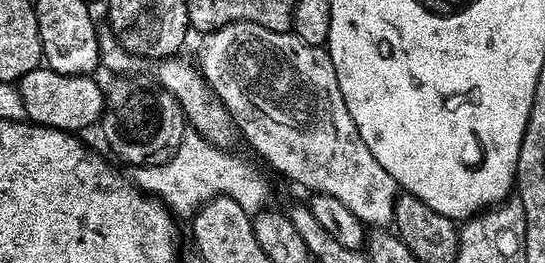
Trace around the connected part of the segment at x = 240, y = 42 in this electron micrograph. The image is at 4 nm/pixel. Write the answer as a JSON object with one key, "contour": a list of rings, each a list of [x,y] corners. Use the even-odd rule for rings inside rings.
{"contour":[[[233,22],[221,26],[217,30],[206,33],[202,37],[203,45],[199,48],[199,60],[197,59],[198,69],[201,71],[204,79],[207,80],[208,86],[215,92],[218,98],[226,107],[232,116],[238,135],[243,136],[251,143],[251,148],[267,164],[272,164],[277,171],[283,176],[288,176],[295,184],[300,184],[303,188],[308,188],[311,194],[329,194],[329,198],[337,198],[337,202],[342,202],[364,226],[374,226],[375,228],[387,228],[395,218],[395,198],[397,195],[397,185],[395,179],[369,154],[369,146],[361,142],[361,134],[357,134],[357,126],[349,114],[349,106],[345,106],[345,98],[341,98],[341,86],[337,86],[337,70],[333,70],[333,62],[329,58],[326,47],[318,48],[309,46],[309,42],[301,42],[295,33],[274,32],[265,30],[265,26],[257,26],[253,22]]]}

